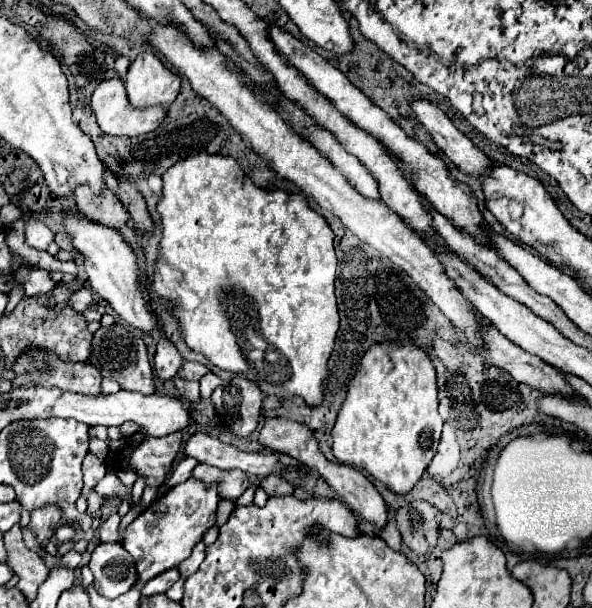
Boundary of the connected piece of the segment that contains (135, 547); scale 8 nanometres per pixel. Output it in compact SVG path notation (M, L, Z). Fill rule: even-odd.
M188 479L172 487L166 495L156 499L144 513L140 513L126 529L122 545L136 559L138 569L138 589L160 575L166 569L180 565L190 557L192 547L202 541L204 533L216 525L216 507L218 507L218 485L206 485L198 479Z

